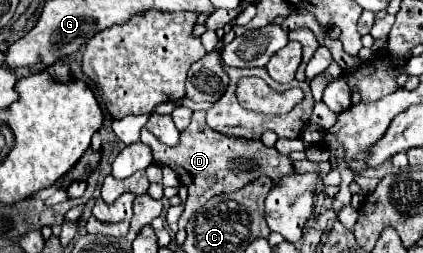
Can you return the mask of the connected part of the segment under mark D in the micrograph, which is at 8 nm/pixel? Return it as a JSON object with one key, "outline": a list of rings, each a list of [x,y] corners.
{"outline":[[[194,112],[192,122],[186,130],[180,134],[180,144],[174,148],[162,144],[152,132],[142,128],[140,140],[152,148],[154,160],[160,160],[164,166],[172,168],[180,182],[188,188],[188,202],[184,206],[184,212],[178,220],[178,230],[186,226],[190,216],[204,206],[214,194],[222,192],[234,192],[244,188],[250,182],[256,182],[260,176],[268,176],[274,184],[280,184],[284,176],[296,174],[292,160],[288,156],[278,154],[278,150],[264,146],[260,140],[248,140],[248,138],[236,138],[236,136],[224,136],[212,128],[206,126],[204,112]]]}

